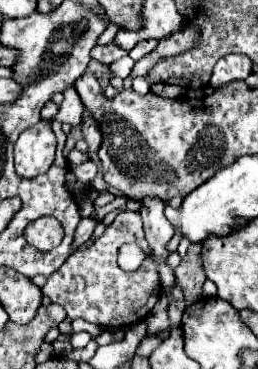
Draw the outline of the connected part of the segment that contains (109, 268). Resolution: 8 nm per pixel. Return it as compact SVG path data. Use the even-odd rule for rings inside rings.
M123 210L115 216L113 224L105 228L103 236L95 240L91 246L83 246L75 250L63 266L51 274L41 288L47 298L51 298L53 304L59 304L65 308L67 318L83 318L87 322L99 324L99 326L127 326L127 324L115 324L115 322L141 322L147 318L147 314L153 310L153 306L159 302L161 296L161 284L159 284L159 266L153 260L151 248L143 234L143 222L137 212ZM125 242L137 242L143 252L147 254L145 262L137 272L123 272L117 264L117 250Z

